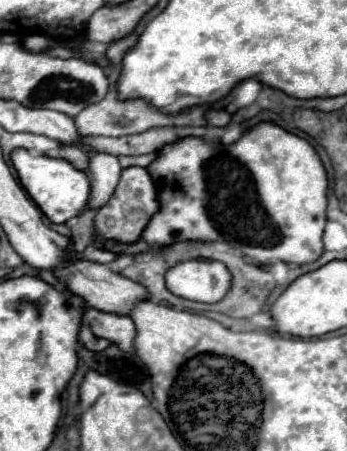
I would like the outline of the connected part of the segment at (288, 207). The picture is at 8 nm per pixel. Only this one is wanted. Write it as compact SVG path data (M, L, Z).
M261 121L249 131L245 131L237 141L221 145L219 141L209 141L201 137L183 137L173 143L163 145L157 159L147 167L151 179L155 181L159 211L149 219L141 237L135 243L107 241L105 249L119 255L141 255L159 251L173 243L183 241L225 241L233 249L241 249L245 257L257 267L267 267L277 261L305 265L313 263L323 253L323 229L327 223L327 171L321 163L315 147L277 123Z

